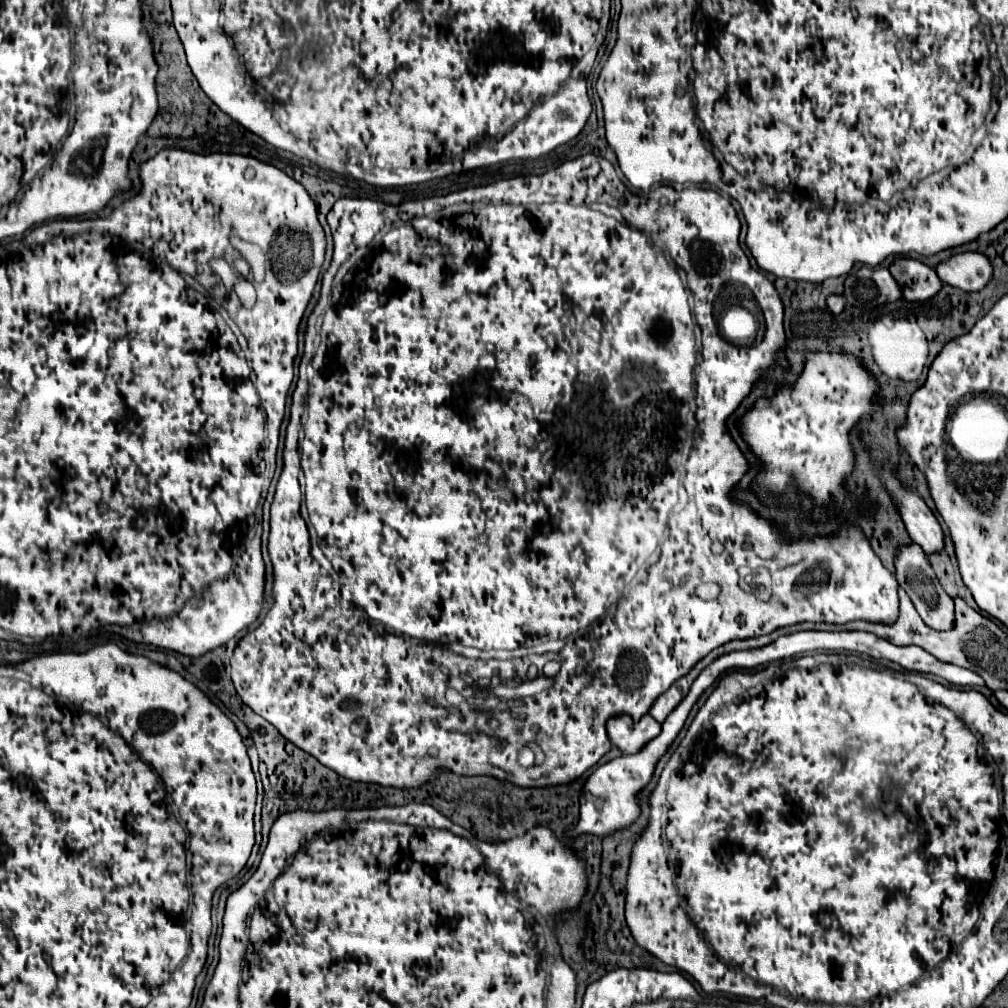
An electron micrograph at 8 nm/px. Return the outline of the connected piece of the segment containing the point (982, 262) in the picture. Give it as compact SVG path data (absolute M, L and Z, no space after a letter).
M954 253L950 259L934 267L942 283L962 291L980 291L992 277L992 265L982 253Z

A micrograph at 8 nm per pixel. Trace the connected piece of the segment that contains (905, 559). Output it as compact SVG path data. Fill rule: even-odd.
M908 543L908 545L900 545L896 555L894 555L894 567L896 567L896 581L898 585L908 593L908 597L912 599L916 611L920 613L920 617L924 619L924 623L936 631L946 631L952 627L954 621L954 601L952 597L942 589L942 585L938 583L934 569L926 557L926 553L916 545L916 543Z

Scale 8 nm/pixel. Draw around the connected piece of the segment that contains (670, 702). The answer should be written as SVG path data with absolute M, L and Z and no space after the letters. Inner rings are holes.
M736 641L726 643L726 645L720 645L720 647L716 647L716 651L712 651L710 655L706 655L704 659L700 659L700 663L696 663L696 667L692 667L692 671L688 671L688 675L684 675L684 679L678 679L664 695L660 695L660 699L654 701L654 705L650 707L648 713L650 713L656 721L662 723L662 721L666 719L666 715L686 697L686 693L688 693L692 681L698 677L698 673L700 673L708 663L712 663L716 657L720 657L720 655L724 655L724 653L730 653L730 651L736 651Z

